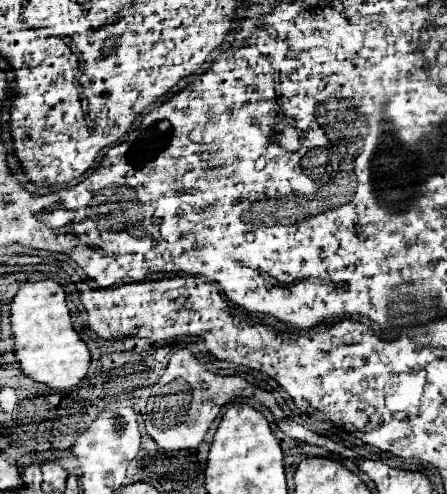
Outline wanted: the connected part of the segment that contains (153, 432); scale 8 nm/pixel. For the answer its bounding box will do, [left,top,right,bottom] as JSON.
[145,346,279,450]

